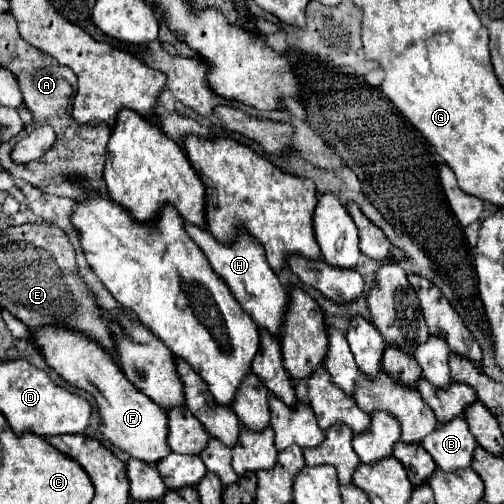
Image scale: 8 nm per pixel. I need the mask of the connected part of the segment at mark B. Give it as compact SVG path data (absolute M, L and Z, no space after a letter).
M456 416L446 424L438 424L438 428L422 440L422 446L430 452L436 466L444 472L456 472L472 464L472 454L478 444L464 416Z

